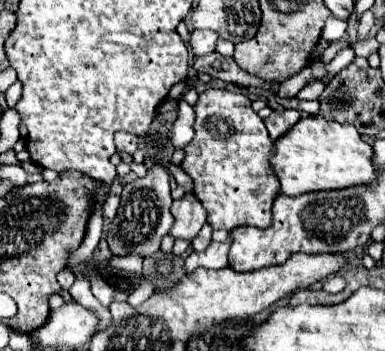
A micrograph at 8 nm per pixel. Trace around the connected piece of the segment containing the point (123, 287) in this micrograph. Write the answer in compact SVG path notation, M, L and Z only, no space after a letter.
M101 239L99 247L93 253L93 259L85 265L81 275L91 283L91 293L101 305L109 305L111 301L125 301L133 289L133 273L125 273L109 265L109 249L105 247L105 239Z

